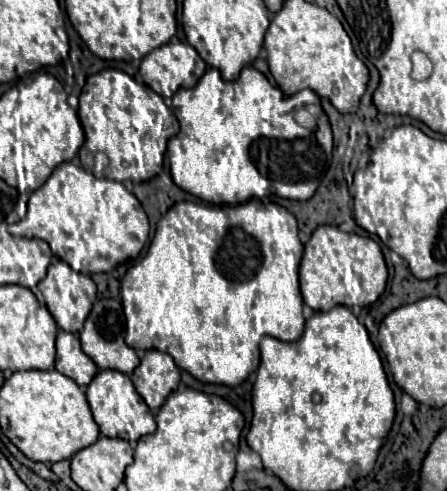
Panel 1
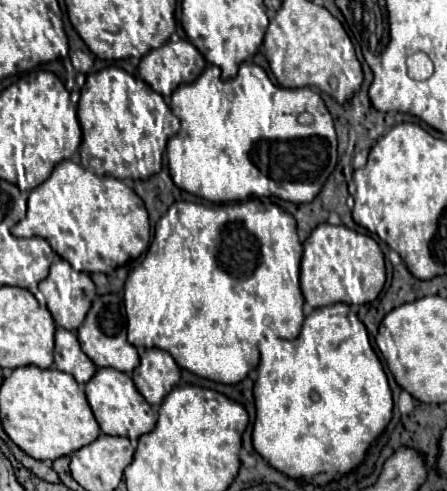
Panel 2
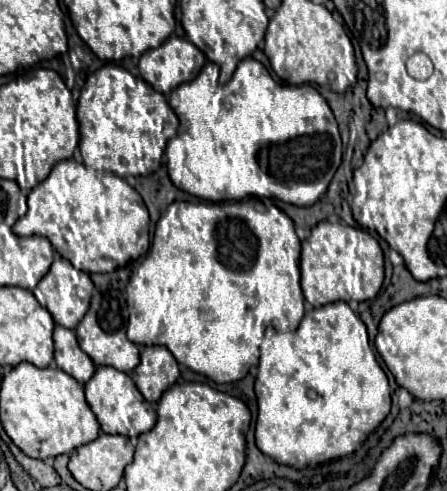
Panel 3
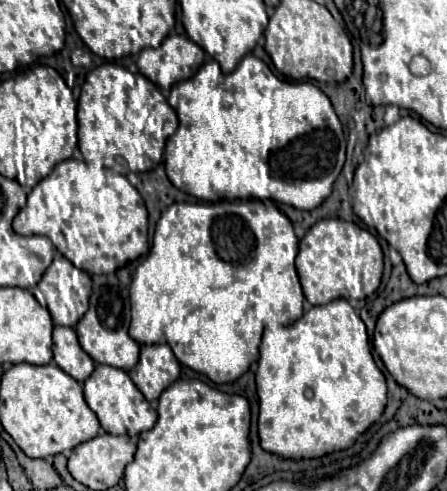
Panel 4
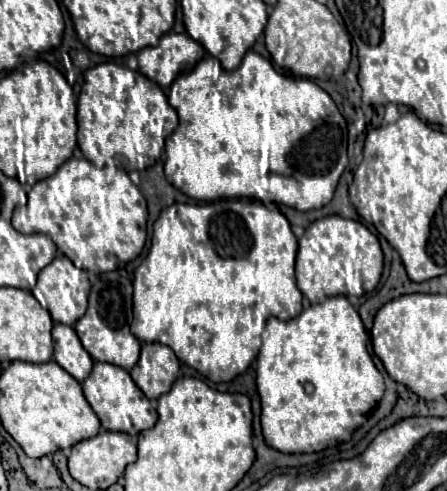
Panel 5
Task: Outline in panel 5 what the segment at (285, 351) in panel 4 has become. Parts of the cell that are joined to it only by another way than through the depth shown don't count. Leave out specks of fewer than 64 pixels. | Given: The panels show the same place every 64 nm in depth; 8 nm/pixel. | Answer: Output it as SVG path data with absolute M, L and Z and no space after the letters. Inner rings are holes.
M346 296L310 304L292 320L266 320L256 384L262 398L262 432L272 448L286 454L318 452L348 440L364 424L384 394L384 378L366 346L369 339ZM306 384L312 384L312 390L306 390Z

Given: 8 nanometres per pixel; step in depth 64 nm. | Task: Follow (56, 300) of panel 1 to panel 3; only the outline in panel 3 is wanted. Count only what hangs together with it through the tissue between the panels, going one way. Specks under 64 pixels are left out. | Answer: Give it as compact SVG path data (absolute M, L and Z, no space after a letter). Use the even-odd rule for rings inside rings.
M56 256L48 274L38 282L33 292L42 292L46 296L46 308L58 326L74 330L76 324L84 318L84 314L88 310L88 304L90 304L90 298L94 292L94 284L86 272L76 270L66 258Z

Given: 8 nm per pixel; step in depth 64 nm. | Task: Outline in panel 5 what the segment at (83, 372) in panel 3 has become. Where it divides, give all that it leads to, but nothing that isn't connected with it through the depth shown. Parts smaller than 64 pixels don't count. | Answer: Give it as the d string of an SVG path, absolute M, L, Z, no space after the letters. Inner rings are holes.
M54 324L52 326L52 340L54 340L54 360L72 374L78 382L84 382L92 372L94 360L84 350L80 338L76 336L72 326Z

